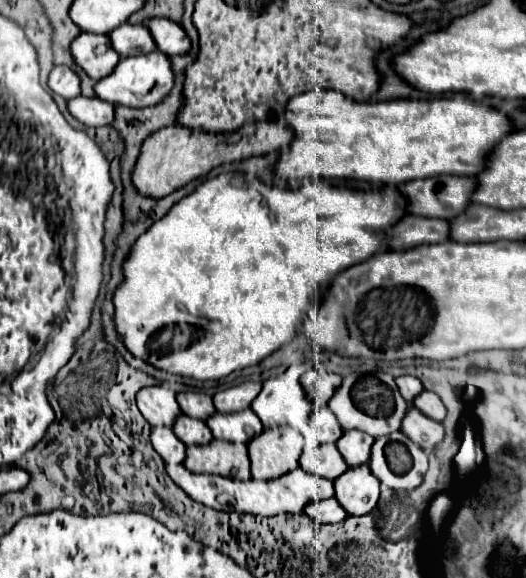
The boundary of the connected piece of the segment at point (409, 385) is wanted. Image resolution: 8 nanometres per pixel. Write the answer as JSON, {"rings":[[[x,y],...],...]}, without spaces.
{"rings":[[[405,375],[405,377],[397,377],[397,385],[399,385],[399,391],[403,395],[405,401],[413,403],[413,399],[423,391],[423,385],[417,377],[411,377],[411,375]]]}

